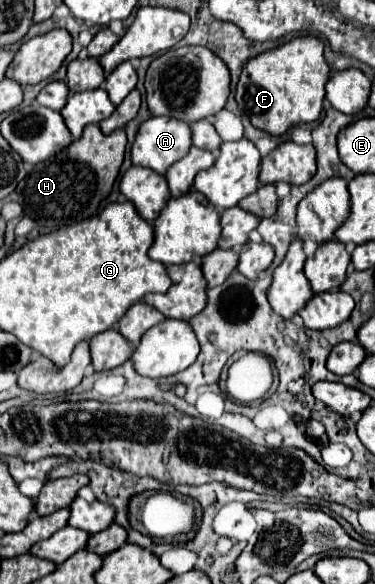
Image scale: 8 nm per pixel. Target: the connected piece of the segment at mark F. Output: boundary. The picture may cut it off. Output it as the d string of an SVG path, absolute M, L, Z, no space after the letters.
M297 36L273 52L255 56L245 64L235 100L255 128L271 136L283 136L295 124L319 120L329 76L331 68L323 56L323 42L315 36Z

